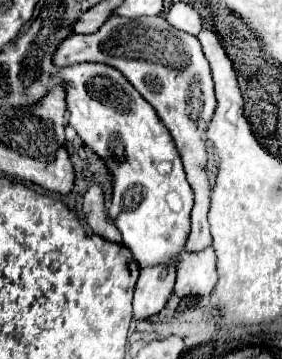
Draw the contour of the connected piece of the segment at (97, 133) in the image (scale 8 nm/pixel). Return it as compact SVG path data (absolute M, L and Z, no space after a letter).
M79 63L59 69L57 77L59 79L53 81L67 93L69 125L77 131L85 145L105 159L115 177L111 207L121 207L121 213L115 217L115 225L123 235L123 243L131 249L133 259L139 267L151 267L155 263L169 263L173 255L183 255L185 239L191 227L189 217L193 209L193 189L185 179L181 155L169 135L169 129L161 123L161 119L157 119L153 107L141 99L137 89L115 67L103 63Z

